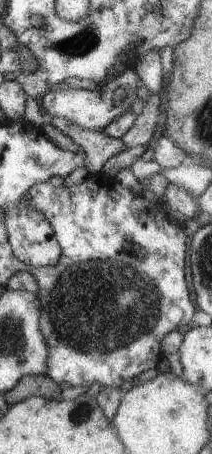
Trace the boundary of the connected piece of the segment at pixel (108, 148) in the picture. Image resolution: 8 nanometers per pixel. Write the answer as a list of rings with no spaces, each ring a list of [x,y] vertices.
[[[58,116],[47,119],[55,128],[61,130],[65,136],[72,138],[79,148],[83,148],[86,154],[84,167],[91,175],[101,172],[103,163],[106,163],[109,158],[127,149],[121,139],[108,137],[103,131],[85,130],[79,125],[74,125],[66,121],[65,118]]]

